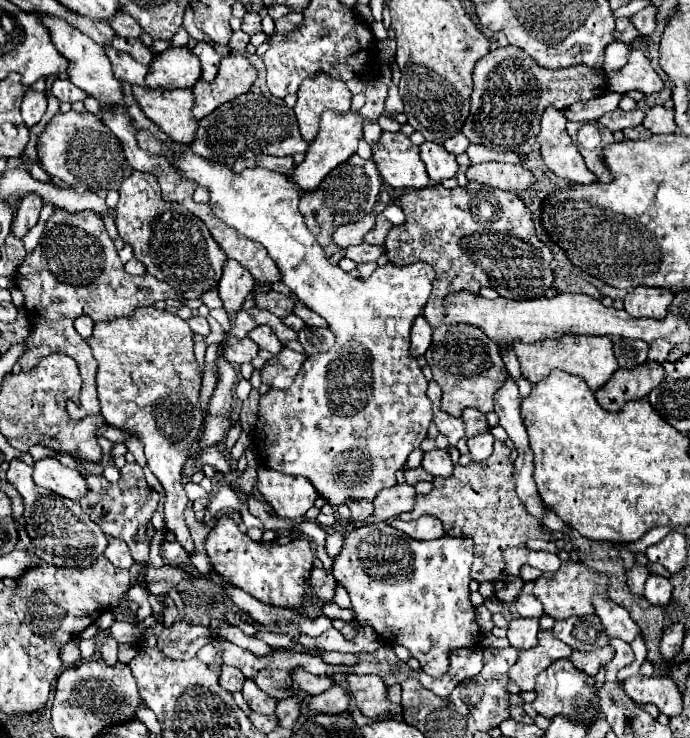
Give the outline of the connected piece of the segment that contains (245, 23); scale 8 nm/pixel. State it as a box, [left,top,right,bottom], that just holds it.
[242,14,262,34]

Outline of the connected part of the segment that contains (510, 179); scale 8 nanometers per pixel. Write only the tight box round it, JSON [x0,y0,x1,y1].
[466,162,534,192]

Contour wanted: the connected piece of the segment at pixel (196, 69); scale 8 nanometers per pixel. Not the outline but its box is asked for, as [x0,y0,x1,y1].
[146,46,200,90]

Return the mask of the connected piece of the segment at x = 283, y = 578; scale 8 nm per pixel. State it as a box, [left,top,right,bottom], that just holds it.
[206,514,314,608]

